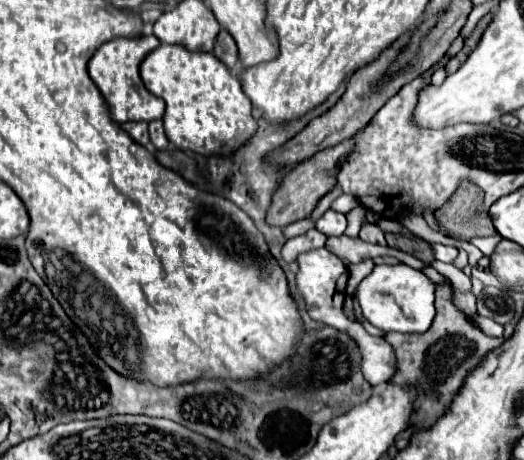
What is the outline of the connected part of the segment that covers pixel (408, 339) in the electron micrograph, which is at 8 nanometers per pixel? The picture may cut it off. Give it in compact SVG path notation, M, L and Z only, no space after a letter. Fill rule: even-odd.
M436 284L436 318L428 328L428 332L424 334L388 332L384 338L394 348L396 354L396 372L390 382L416 390L410 414L410 428L414 428L414 434L432 428L450 410L450 404L464 386L466 376L476 366L480 366L488 350L494 350L502 344L502 340L490 338L480 328L476 328L468 320L468 316L454 304L450 284Z

